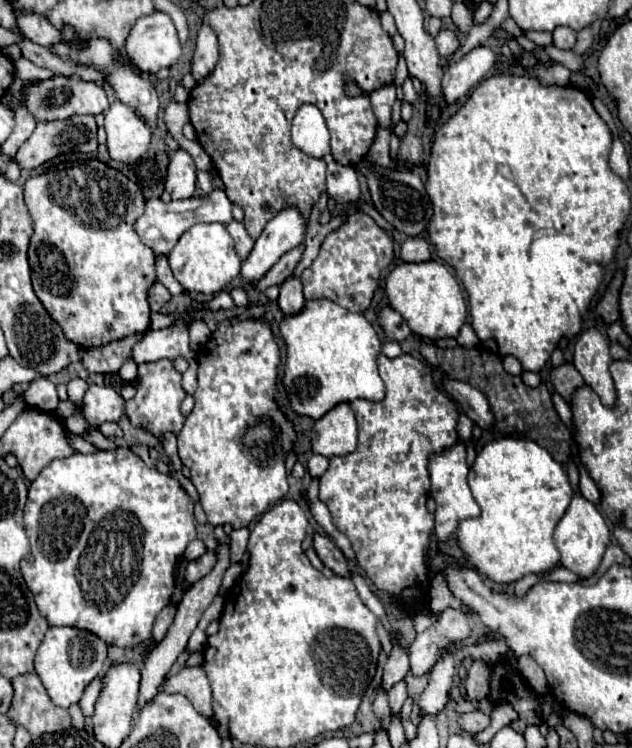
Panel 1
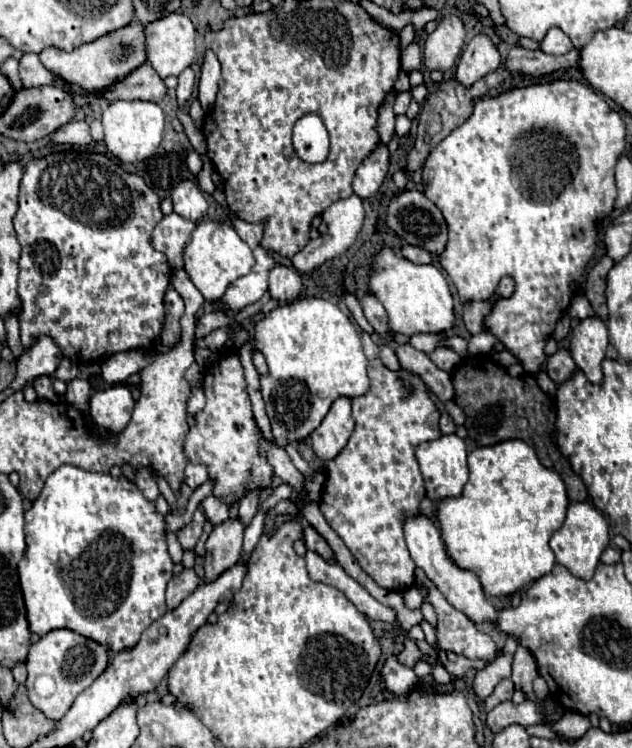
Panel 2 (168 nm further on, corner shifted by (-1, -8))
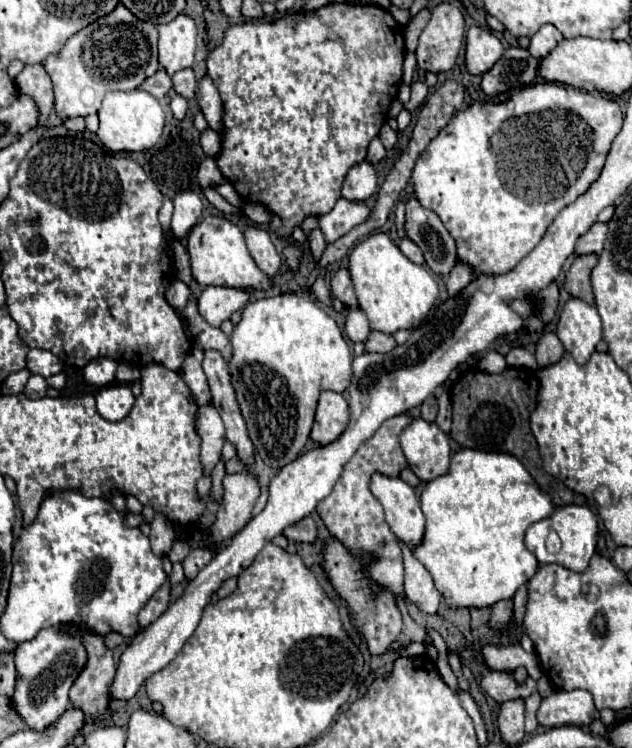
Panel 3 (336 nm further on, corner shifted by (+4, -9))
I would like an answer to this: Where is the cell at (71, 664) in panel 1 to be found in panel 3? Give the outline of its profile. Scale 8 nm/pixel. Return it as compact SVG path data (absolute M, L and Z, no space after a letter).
M45 628L33 640L21 642L15 650L17 684L13 694L13 706L25 724L43 732L69 708L69 688L87 662L85 646L79 638L67 636L59 628Z

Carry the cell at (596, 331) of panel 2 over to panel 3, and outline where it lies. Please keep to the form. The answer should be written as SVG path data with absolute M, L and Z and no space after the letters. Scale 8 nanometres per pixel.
M569 298L559 314L557 336L577 364L585 364L601 340L601 318L593 304Z

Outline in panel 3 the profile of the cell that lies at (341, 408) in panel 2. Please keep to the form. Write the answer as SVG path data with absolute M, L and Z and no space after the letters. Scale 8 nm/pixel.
M323 390L317 404L311 440L317 444L329 444L341 436L347 422L349 422L349 406L345 396L339 392Z

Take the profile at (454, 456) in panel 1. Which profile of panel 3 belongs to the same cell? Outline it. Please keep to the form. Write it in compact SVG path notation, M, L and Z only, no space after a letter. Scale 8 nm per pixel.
M413 418L413 422L403 428L399 442L409 468L419 480L429 482L449 470L449 440L435 422Z

